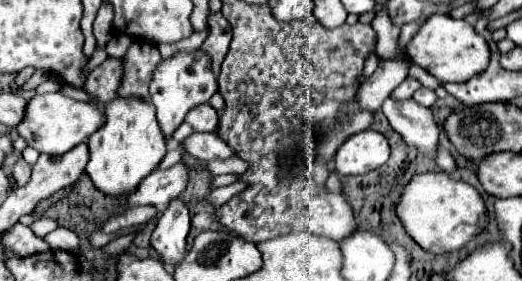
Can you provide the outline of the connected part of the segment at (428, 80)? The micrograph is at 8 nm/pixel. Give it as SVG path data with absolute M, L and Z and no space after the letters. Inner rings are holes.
M414 63L410 65L410 75L418 77L418 81L422 81L422 85L424 85L424 87L430 87L430 89L438 89L438 87L442 87L442 83L440 83L434 75L428 75L424 69L416 67Z

